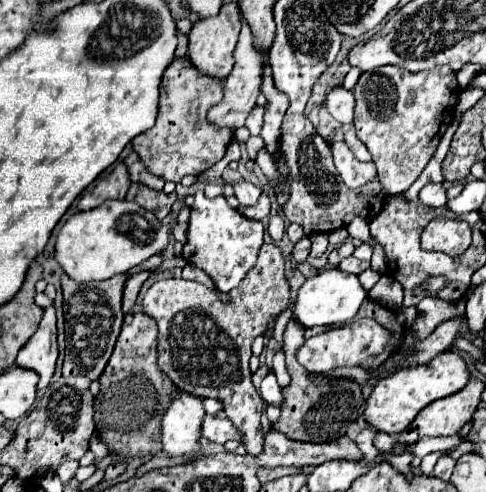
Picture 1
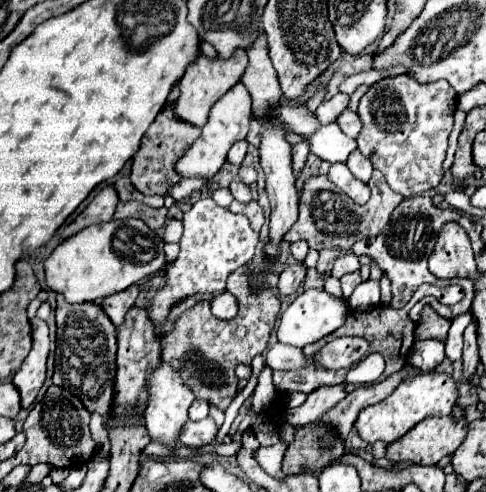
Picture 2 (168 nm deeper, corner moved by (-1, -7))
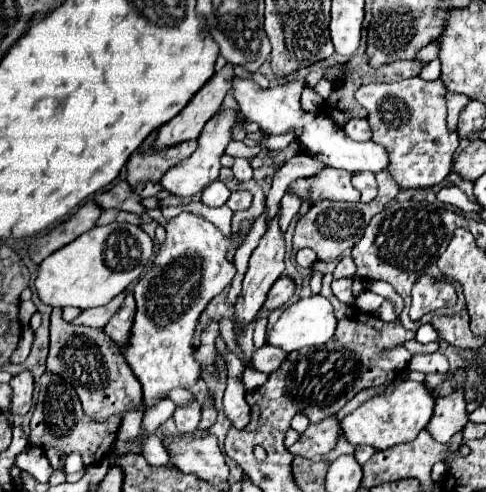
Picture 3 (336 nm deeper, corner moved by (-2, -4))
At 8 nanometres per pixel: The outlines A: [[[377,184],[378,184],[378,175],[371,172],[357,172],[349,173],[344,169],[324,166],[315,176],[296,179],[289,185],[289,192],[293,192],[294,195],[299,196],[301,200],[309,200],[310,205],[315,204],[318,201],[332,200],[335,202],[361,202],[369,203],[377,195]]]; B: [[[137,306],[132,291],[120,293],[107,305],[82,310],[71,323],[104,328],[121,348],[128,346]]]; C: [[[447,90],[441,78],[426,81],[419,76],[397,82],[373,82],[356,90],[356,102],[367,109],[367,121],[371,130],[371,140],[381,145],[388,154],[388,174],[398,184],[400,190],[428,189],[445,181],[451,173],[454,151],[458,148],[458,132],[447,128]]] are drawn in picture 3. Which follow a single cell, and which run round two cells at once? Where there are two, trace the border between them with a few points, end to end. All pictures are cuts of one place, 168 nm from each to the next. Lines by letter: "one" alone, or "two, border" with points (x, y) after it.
A: two, border (353, 174), (350, 180), (351, 185), (360, 194), (360, 201)
B: two, border (125, 292), (122, 304), (102, 327)
C: one

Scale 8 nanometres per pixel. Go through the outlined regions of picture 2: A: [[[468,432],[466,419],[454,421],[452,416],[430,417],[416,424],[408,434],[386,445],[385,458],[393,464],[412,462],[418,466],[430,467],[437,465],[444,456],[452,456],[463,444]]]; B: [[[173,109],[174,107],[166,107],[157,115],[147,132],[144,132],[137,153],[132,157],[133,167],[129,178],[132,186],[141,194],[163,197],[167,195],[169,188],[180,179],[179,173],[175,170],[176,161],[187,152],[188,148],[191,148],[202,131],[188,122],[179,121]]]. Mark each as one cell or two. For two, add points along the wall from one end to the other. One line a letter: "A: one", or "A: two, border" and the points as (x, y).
A: one
B: one

